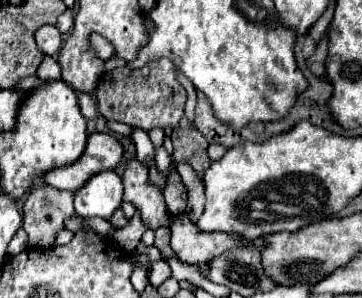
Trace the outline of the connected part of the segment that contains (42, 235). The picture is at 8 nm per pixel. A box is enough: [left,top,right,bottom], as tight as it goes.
[23,185,75,247]

